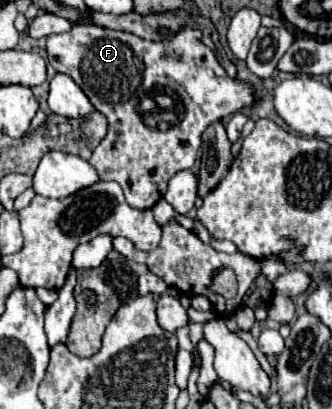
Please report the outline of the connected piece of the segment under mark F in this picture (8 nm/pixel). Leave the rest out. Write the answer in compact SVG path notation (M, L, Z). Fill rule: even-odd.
M74 23L70 31L48 37L48 63L58 73L70 75L84 89L96 111L104 113L108 119L108 135L94 149L90 165L96 169L100 179L120 183L128 205L134 209L154 207L164 197L168 179L194 165L202 143L202 131L210 123L254 103L254 91L248 85L230 79L218 65L214 53L200 39L202 33L198 29L182 29L172 41L156 43L132 33L112 31L88 23Z

